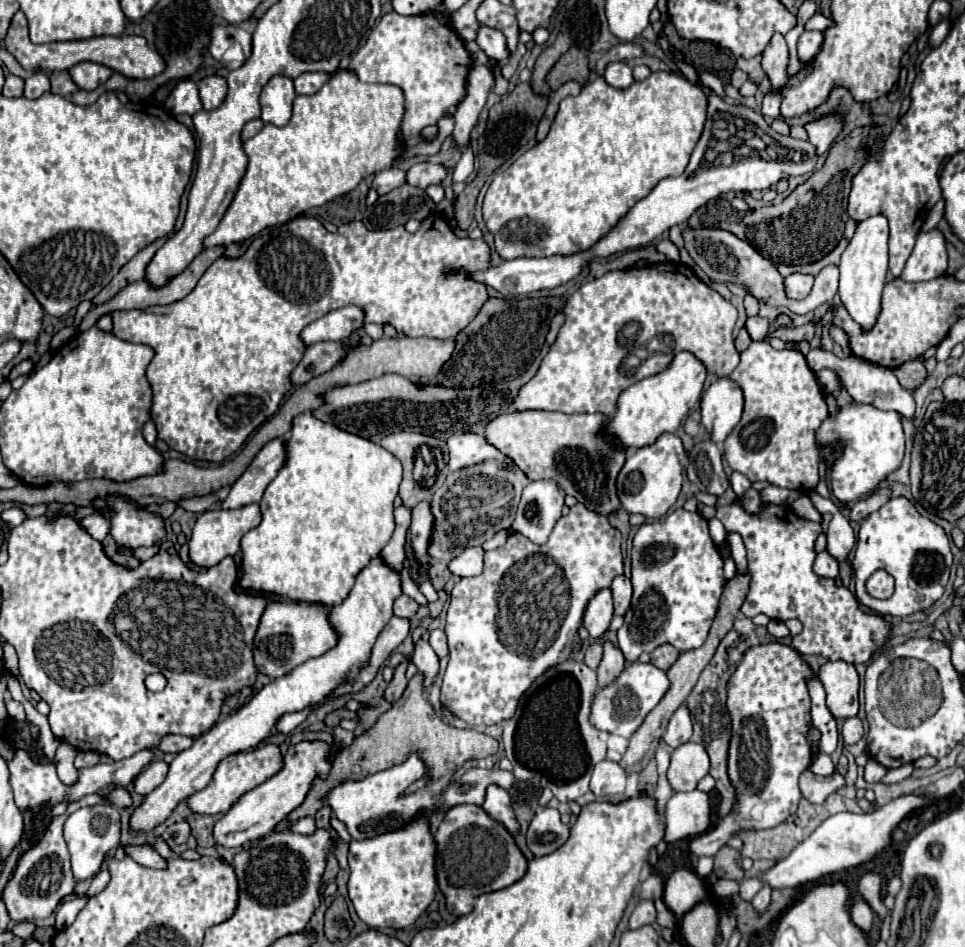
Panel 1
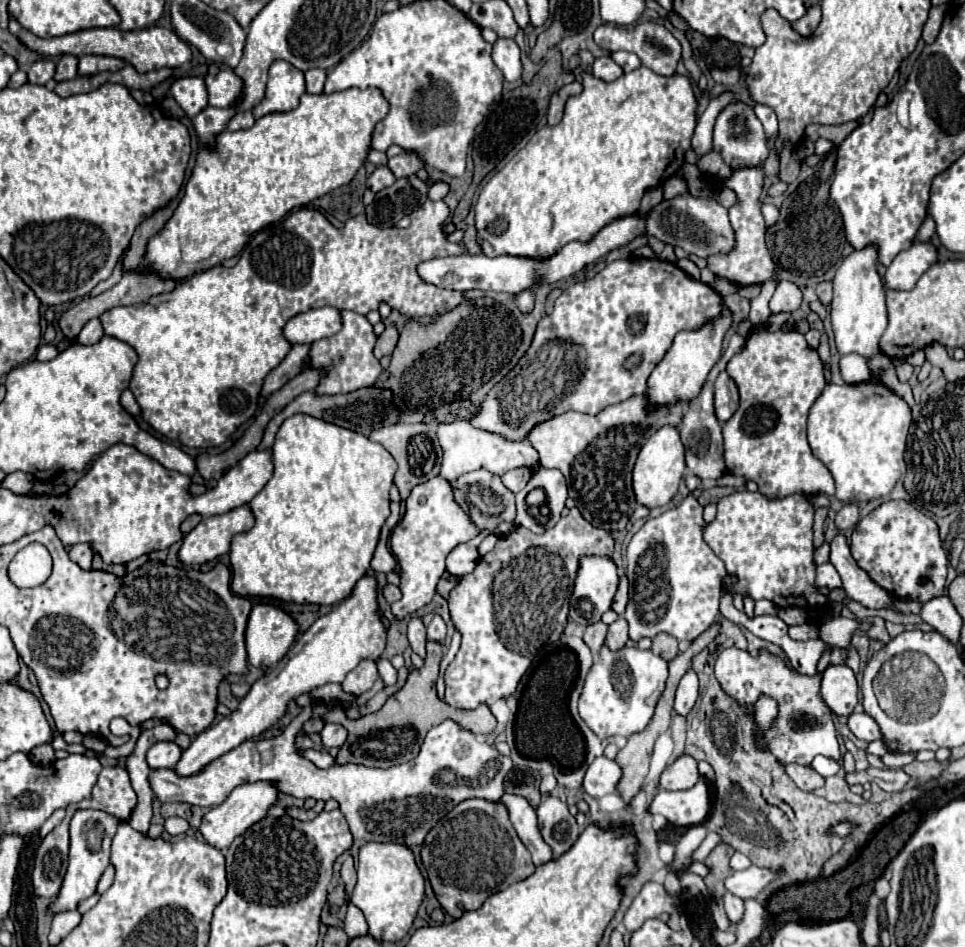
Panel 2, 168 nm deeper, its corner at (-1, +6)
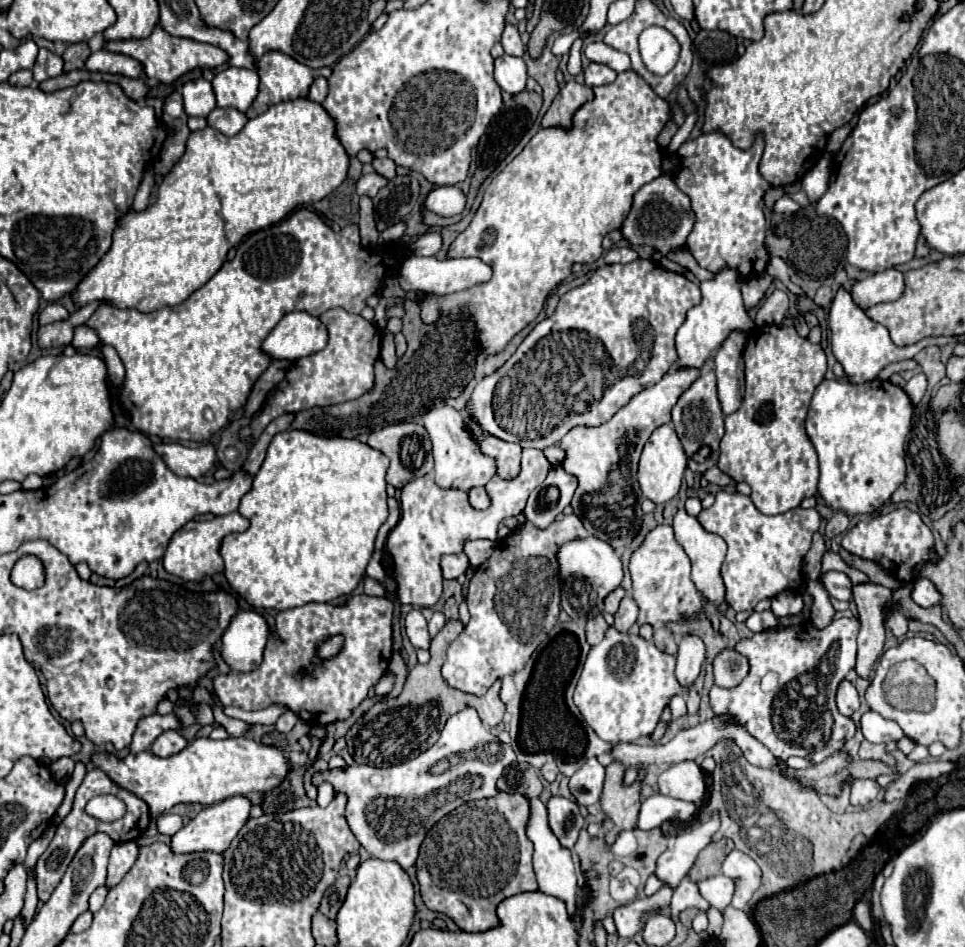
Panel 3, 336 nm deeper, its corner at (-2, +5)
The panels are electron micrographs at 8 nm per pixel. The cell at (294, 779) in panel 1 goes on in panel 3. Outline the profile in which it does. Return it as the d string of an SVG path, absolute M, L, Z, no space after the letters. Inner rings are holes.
M235 795L221 803L209 805L193 821L189 821L187 827L183 827L179 833L173 835L171 849L175 853L193 853L193 851L223 853L229 847L229 843L235 839L239 829L249 821L249 811L251 811L251 801L243 795Z

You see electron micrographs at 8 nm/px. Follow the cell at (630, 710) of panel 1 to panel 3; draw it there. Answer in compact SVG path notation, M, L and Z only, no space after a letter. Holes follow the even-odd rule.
M611 627L605 639L599 645L591 647L587 655L587 661L583 665L575 689L575 705L599 739L609 743L631 743L651 735L663 707L671 701L673 695L687 695L687 693L689 689L681 687L675 679L675 655L659 651L651 641L643 641L639 635L623 635Z

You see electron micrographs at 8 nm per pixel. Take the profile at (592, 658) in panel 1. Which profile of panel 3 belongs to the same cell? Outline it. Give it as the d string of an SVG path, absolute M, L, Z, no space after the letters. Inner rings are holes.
M603 615L589 619L589 621L587 621L587 629L585 629L585 631L587 631L587 643L589 643L589 645L597 645L597 643L605 637L607 629L609 629L609 625L605 623Z

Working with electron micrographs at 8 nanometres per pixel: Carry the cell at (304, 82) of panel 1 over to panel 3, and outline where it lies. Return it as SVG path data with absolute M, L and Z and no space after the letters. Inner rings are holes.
M317 77L317 79L313 81L313 85L311 85L309 99L321 103L321 101L325 99L325 95L327 95L327 79L325 79L325 77Z

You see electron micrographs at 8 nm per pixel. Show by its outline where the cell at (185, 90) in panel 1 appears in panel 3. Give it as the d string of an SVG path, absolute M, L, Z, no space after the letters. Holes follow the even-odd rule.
M205 79L185 83L181 93L183 93L183 105L187 115L207 117L215 109L215 95L211 83Z

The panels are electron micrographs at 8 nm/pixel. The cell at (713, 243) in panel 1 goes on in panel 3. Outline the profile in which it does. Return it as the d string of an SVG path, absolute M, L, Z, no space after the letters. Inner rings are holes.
M661 175L655 181L643 185L643 189L639 189L631 213L627 215L627 221L623 221L621 231L631 245L647 245L667 255L671 249L687 245L687 237L693 231L695 221L697 219L691 211L691 199L675 185L669 175Z

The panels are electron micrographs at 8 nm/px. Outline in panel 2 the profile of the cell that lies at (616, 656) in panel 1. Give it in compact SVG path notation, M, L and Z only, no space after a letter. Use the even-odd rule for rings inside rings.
M620 616L616 622L612 622L608 626L608 636L606 636L606 646L610 650L618 650L622 646L626 646L628 642L628 624L626 624L626 618Z

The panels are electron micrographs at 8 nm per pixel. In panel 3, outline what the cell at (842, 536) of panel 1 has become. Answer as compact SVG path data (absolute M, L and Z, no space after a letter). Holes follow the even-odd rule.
M871 581L853 585L851 589L853 601L859 609L861 631L857 637L859 653L857 653L857 673L859 677L869 677L885 643L883 617L893 607L891 605L891 589L875 585Z

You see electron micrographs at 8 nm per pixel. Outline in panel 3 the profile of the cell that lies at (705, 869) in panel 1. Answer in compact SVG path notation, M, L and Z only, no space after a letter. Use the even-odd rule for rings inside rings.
M689 877L683 879L675 889L675 897L671 899L671 915L679 915L687 907L697 907L703 911L709 907L709 903L701 897L697 883Z

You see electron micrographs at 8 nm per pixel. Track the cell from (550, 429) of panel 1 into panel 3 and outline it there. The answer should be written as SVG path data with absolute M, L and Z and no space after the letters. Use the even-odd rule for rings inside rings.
M677 369L667 373L657 385L637 393L607 423L599 427L577 425L557 443L557 447L565 451L561 467L579 481L571 501L575 515L593 537L607 541L617 551L631 543L641 527L641 489L635 477L639 455L651 433L671 423L671 409L699 373L699 369Z

